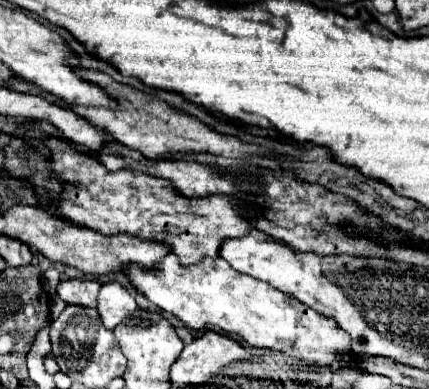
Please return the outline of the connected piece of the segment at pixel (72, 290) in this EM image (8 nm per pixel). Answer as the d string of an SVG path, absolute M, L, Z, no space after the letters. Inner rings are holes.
M62 280L58 284L58 296L66 302L66 304L80 304L80 306L88 306L88 308L96 308L96 300L98 300L98 290L100 290L100 282L98 280Z

